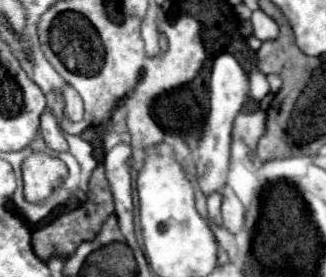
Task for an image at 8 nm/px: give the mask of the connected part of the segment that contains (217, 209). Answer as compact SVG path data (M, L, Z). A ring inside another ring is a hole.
M213 194L207 198L207 206L209 206L209 220L217 226L221 226L221 194Z

